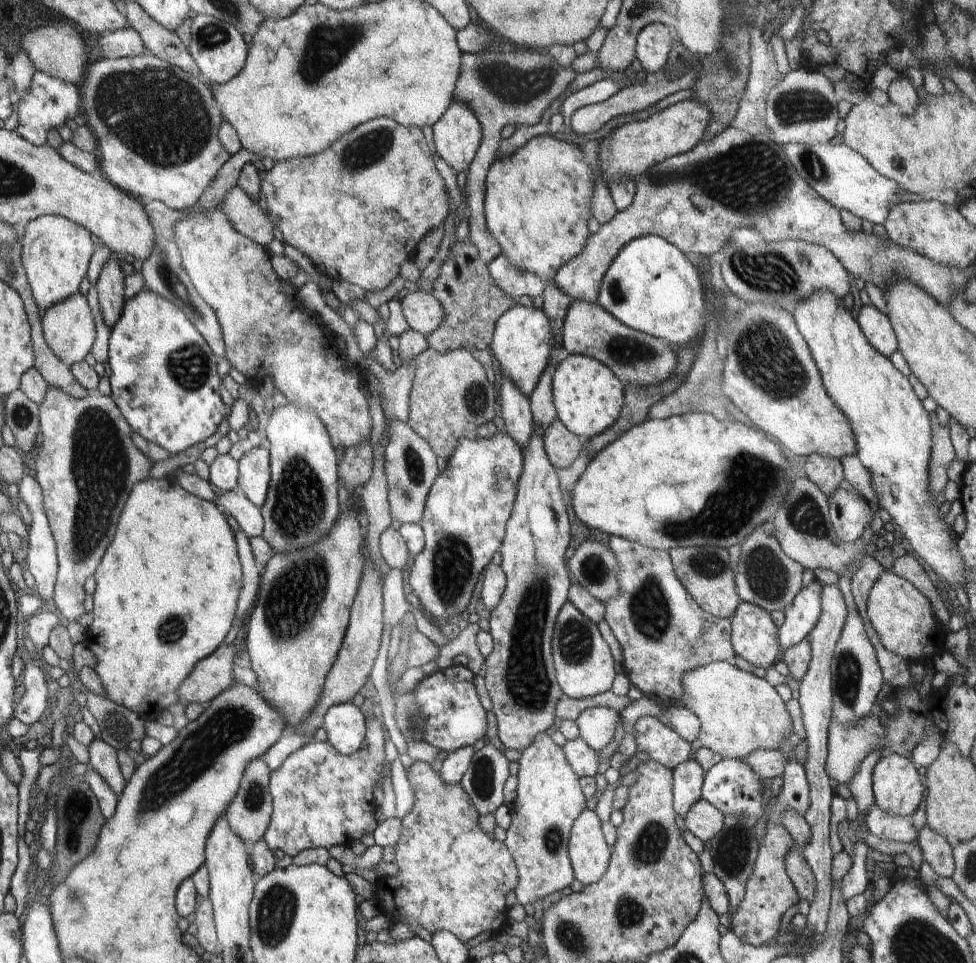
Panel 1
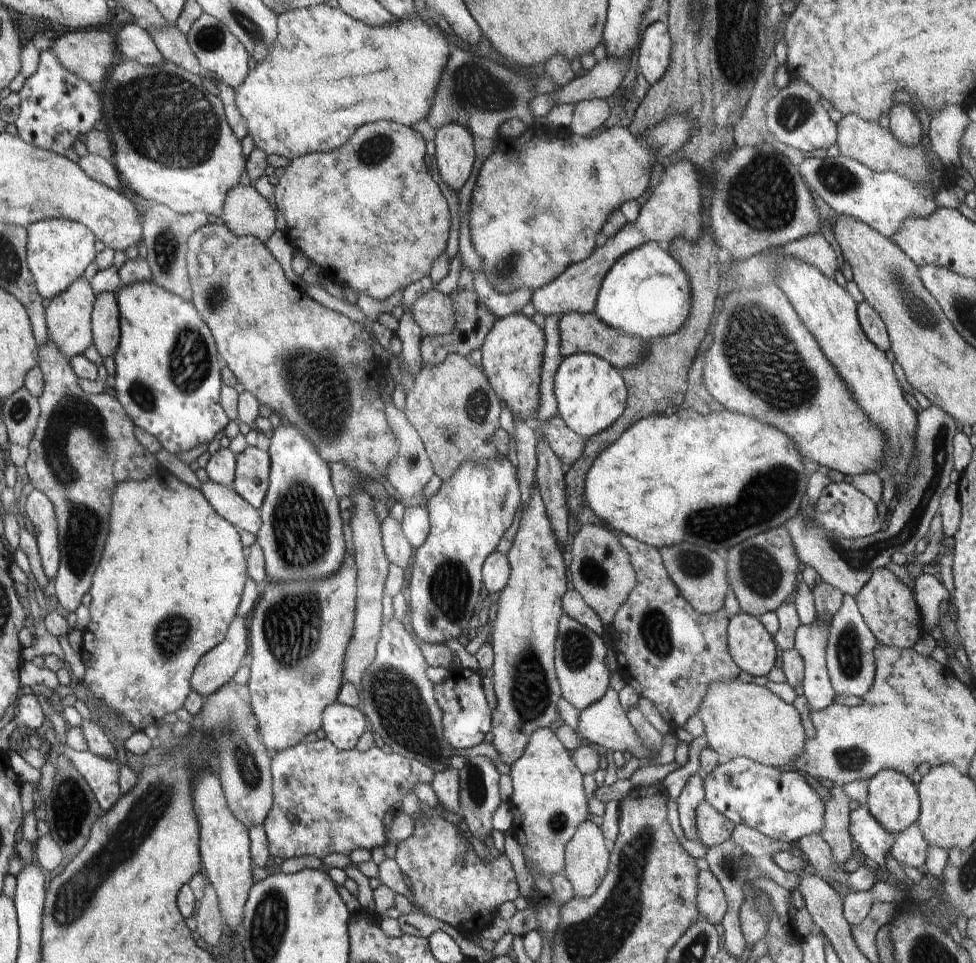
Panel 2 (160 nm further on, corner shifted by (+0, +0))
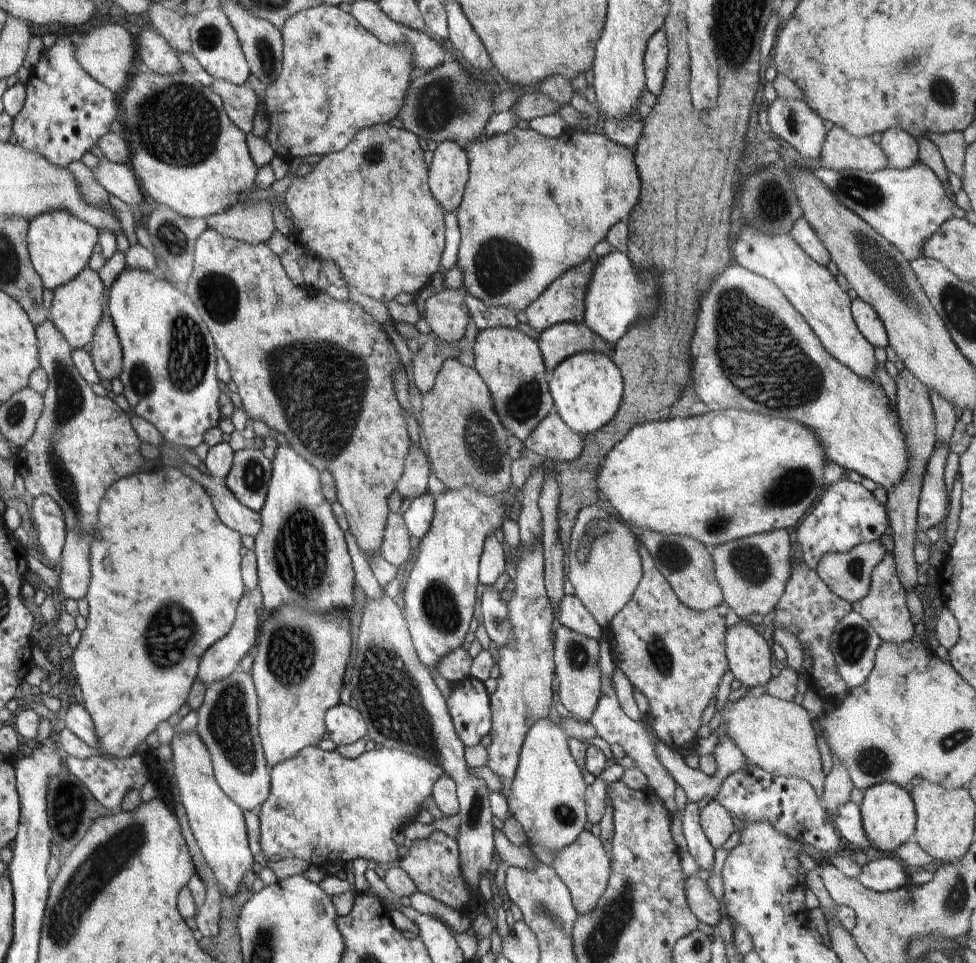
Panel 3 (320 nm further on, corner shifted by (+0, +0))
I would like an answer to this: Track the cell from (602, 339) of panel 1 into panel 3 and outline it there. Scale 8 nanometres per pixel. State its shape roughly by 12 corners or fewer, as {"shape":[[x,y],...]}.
{"shape":[[560,323],[536,339],[548,375],[576,353],[611,355],[584,323]]}

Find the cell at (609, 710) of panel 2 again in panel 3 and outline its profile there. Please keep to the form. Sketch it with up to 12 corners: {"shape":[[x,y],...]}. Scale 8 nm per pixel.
{"shape":[[599,641],[601,695],[589,720],[597,736],[620,744],[672,817],[676,782],[655,753],[660,740],[619,705],[617,666]]}

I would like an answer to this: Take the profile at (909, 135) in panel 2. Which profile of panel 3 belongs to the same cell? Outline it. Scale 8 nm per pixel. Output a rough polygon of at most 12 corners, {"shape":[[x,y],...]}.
{"shape":[[902,129],[882,133],[889,169],[919,160],[917,140]]}

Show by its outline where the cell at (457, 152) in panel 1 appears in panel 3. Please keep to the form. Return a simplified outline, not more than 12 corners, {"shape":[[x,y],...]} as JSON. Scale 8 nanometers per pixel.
{"shape":[[438,143],[428,184],[444,212],[454,212],[469,179],[466,151]]}

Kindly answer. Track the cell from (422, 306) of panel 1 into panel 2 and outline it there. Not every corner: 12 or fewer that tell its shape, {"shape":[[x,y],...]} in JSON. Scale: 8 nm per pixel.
{"shape":[[431,289],[410,308],[428,336],[456,326],[448,295]]}

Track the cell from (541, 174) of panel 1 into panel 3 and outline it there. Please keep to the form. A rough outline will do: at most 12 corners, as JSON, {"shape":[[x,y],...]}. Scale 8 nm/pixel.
{"shape":[[516,126],[463,149],[462,292],[524,312],[628,219],[632,151]]}

